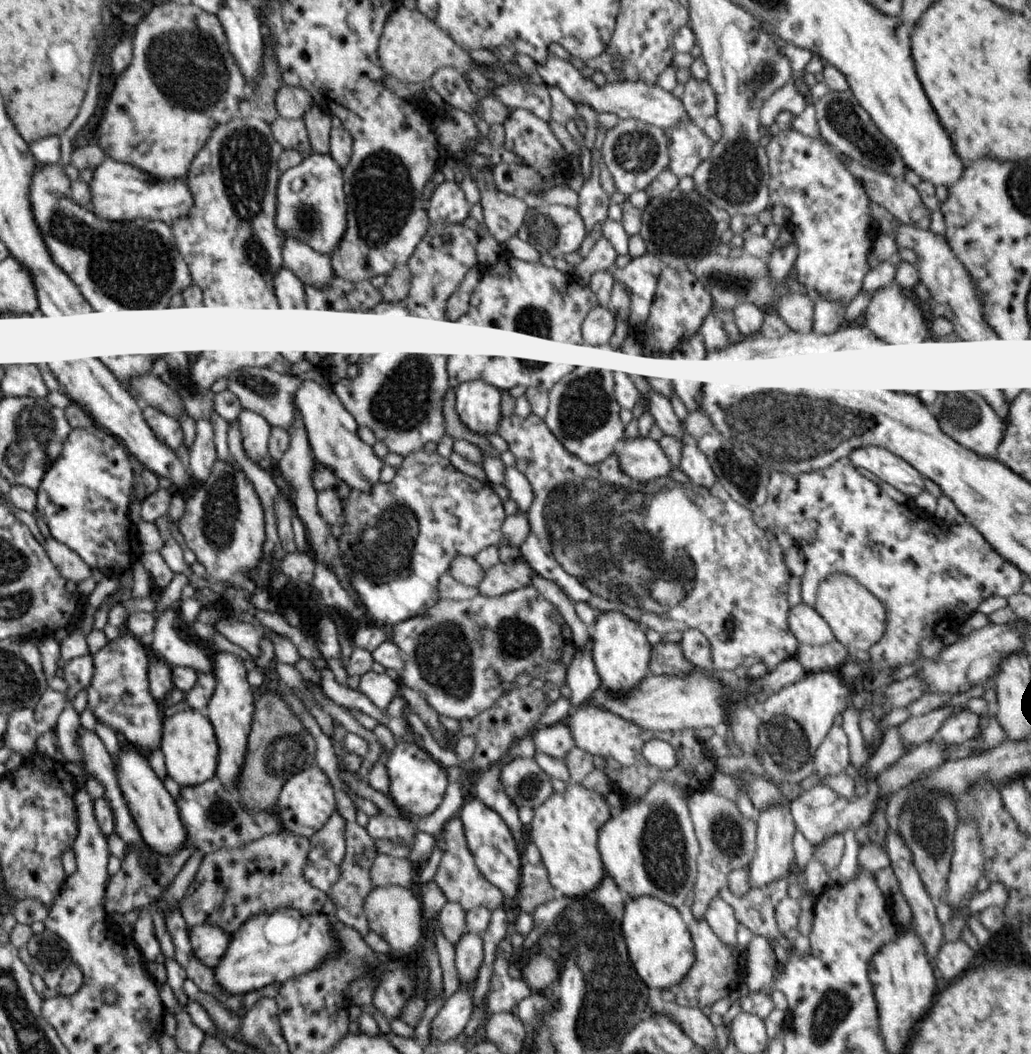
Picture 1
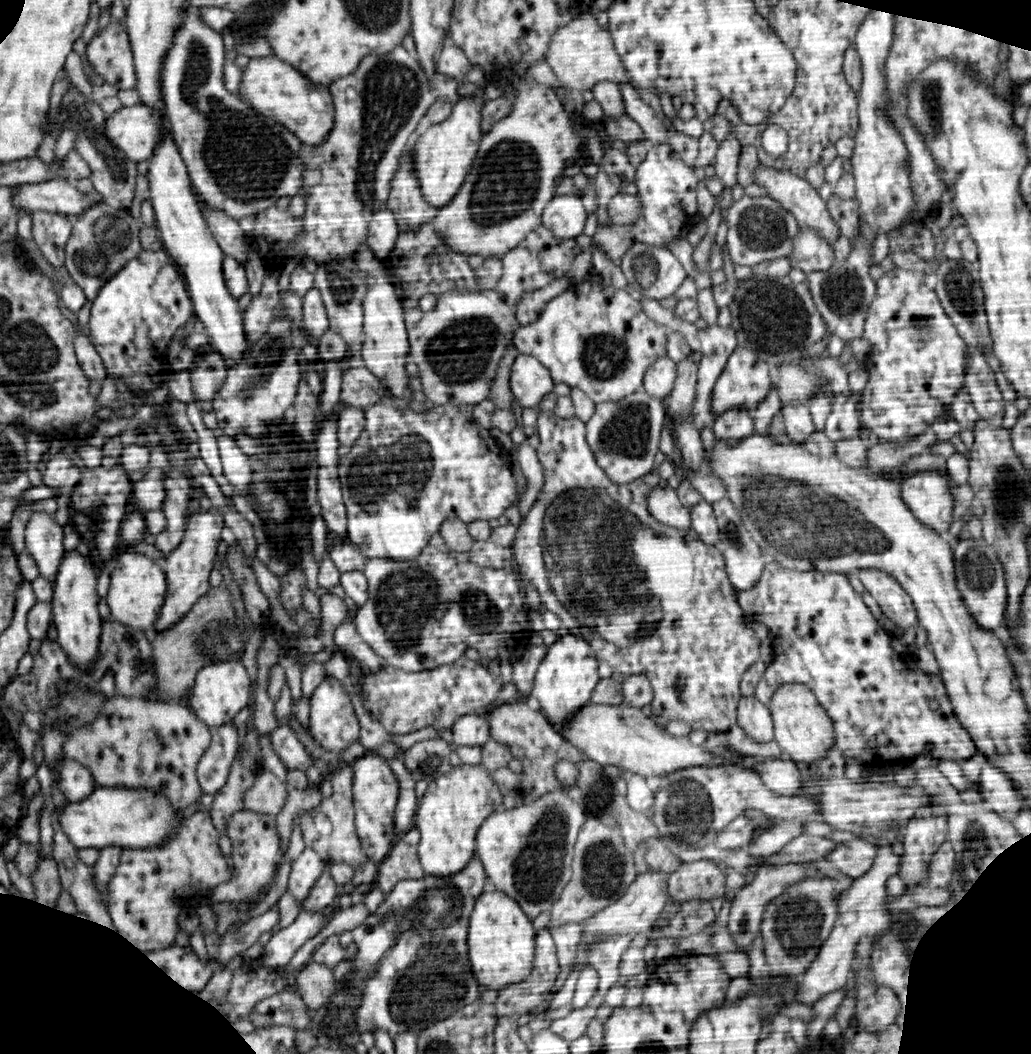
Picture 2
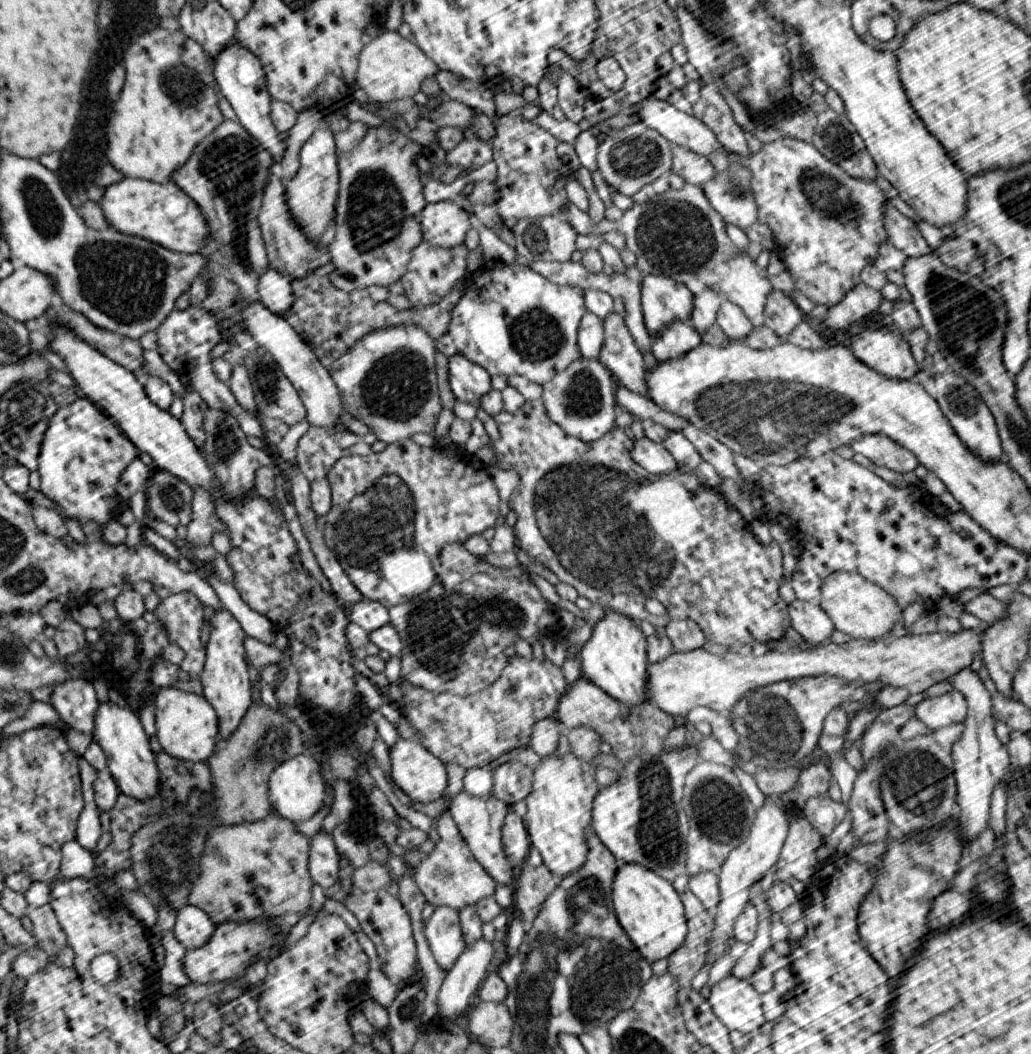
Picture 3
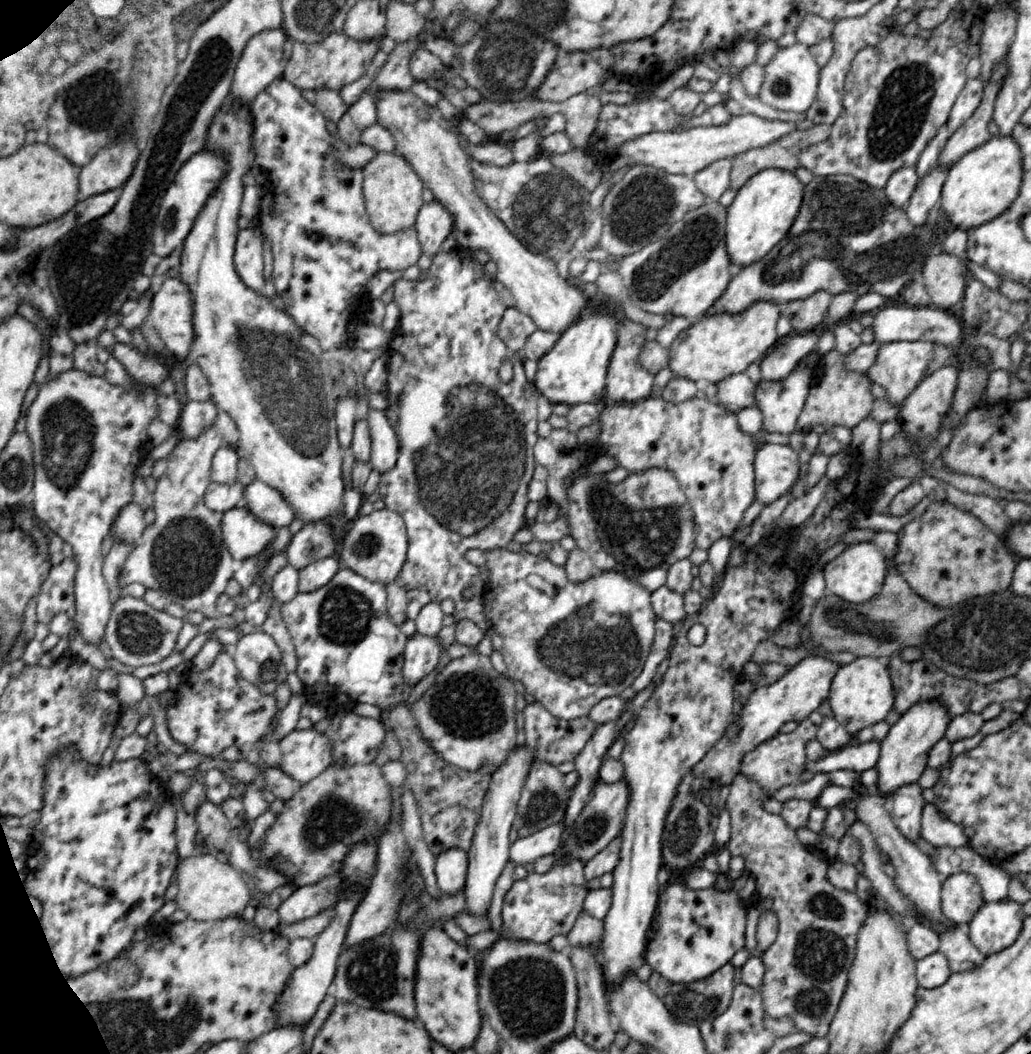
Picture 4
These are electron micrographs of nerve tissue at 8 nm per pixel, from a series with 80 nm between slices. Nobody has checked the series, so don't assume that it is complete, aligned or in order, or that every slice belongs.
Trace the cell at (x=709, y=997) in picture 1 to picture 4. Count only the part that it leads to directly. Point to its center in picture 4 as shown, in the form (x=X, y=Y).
(x=783, y=152)

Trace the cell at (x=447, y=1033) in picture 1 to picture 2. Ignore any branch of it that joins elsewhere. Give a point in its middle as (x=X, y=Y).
(x=279, y=953)

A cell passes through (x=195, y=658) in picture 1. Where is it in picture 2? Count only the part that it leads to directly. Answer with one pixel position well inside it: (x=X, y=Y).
(x=149, y=495)

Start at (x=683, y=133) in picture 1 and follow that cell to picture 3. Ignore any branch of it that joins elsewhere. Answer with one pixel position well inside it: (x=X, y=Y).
(x=696, y=169)

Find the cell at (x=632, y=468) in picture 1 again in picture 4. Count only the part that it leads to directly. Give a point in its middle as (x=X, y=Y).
(x=385, y=446)

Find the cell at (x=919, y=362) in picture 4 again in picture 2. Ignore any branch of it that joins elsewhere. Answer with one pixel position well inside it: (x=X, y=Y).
(x=307, y=869)

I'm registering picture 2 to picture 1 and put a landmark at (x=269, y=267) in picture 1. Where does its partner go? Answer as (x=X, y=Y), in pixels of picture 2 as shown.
(x=375, y=212)

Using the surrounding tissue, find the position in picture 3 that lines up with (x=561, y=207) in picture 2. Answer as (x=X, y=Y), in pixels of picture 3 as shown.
(x=439, y=213)

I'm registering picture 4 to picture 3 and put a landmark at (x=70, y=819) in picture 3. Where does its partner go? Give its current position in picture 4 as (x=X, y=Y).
(x=1005, y=738)

